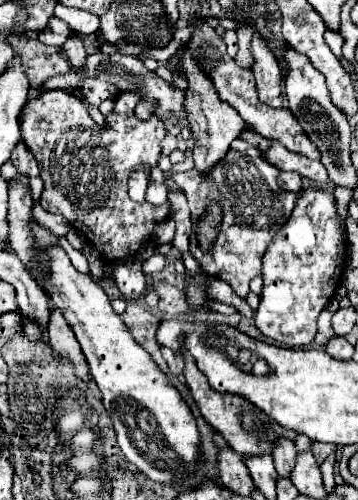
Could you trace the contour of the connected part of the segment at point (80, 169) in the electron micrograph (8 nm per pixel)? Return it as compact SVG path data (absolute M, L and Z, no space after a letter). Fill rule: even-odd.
M47 90L29 98L19 116L21 140L41 168L41 208L65 216L107 260L133 258L155 226L169 216L169 204L137 204L127 194L129 174L139 164L157 164L161 140L167 134L159 118L141 122L135 116L133 110L139 100L137 94L121 92L115 98L113 112L107 116L107 130L101 130L93 122L75 94L63 90Z

